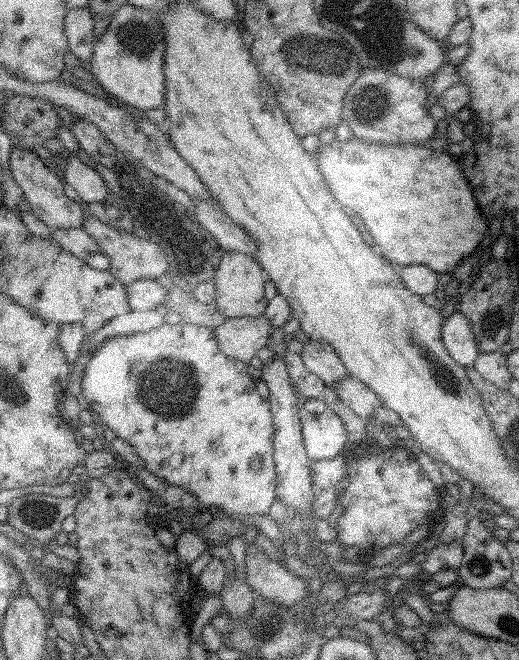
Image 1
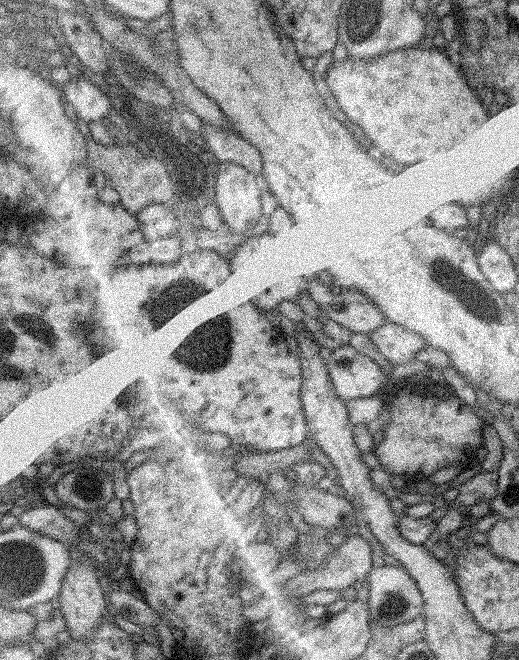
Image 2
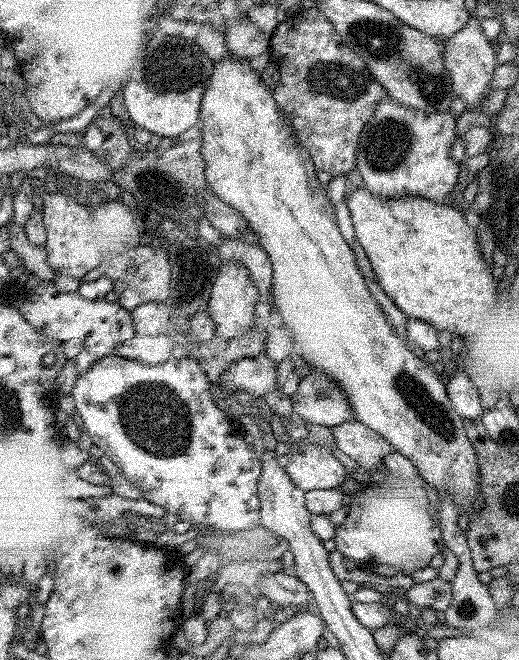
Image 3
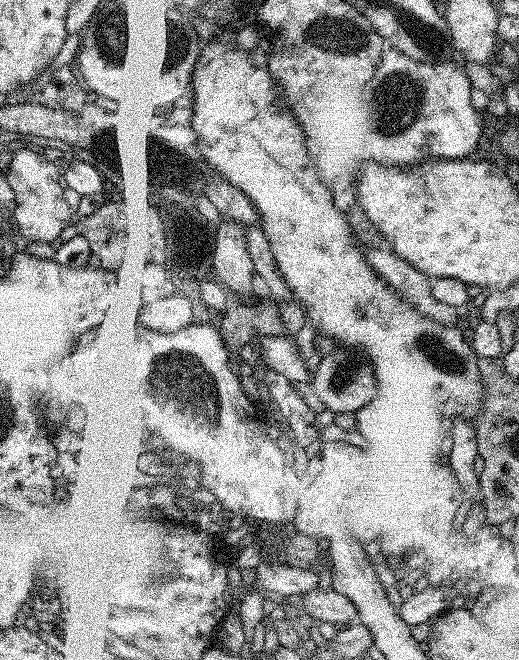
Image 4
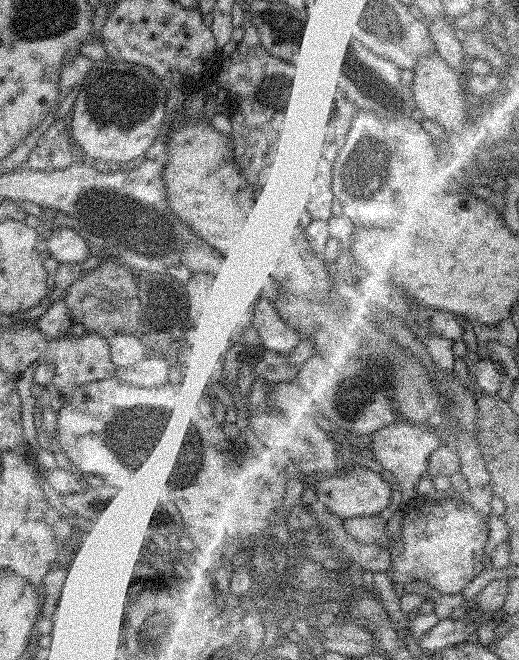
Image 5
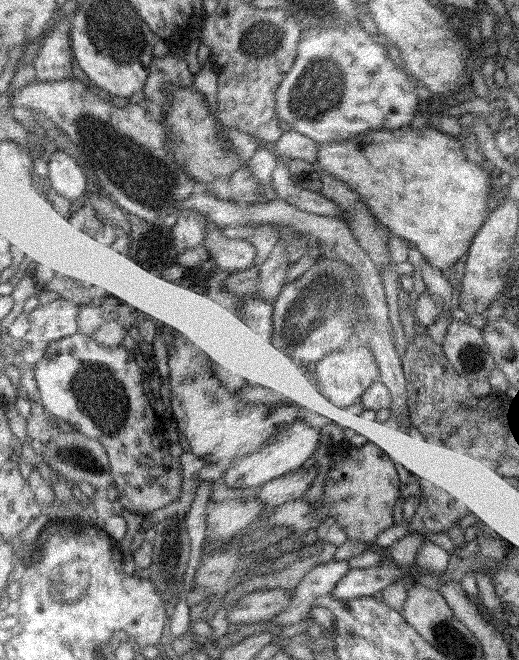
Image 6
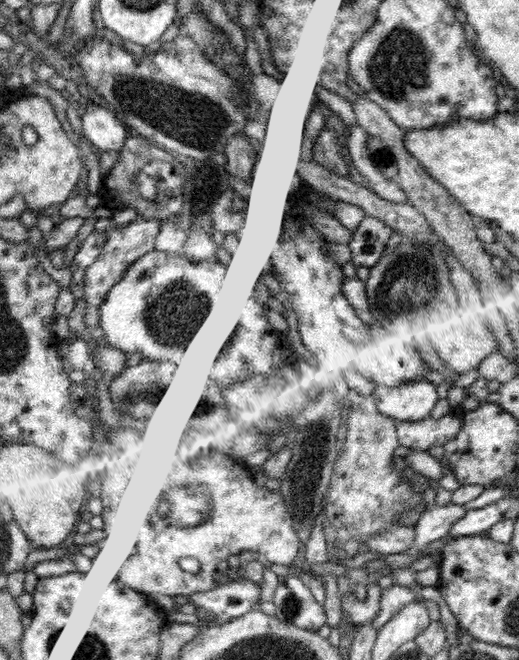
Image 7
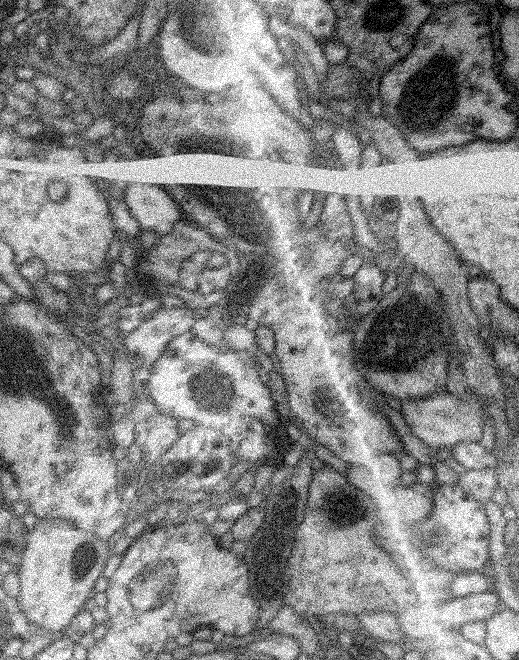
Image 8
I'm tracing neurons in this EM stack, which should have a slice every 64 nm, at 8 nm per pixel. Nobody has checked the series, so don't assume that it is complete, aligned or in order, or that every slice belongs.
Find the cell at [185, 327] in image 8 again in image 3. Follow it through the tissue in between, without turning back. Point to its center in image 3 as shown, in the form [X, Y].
[63, 316]

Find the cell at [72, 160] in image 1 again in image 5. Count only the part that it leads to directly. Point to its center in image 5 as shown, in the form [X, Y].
[69, 247]

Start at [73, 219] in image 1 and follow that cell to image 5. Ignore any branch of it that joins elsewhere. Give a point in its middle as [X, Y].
[19, 283]

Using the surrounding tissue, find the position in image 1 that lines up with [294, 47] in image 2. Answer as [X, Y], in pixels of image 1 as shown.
[290, 129]

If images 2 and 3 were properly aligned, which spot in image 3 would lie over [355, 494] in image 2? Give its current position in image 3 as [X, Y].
[307, 572]

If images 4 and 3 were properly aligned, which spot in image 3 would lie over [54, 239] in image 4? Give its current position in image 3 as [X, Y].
[80, 280]

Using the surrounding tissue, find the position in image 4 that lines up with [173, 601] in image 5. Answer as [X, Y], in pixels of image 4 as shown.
[188, 543]

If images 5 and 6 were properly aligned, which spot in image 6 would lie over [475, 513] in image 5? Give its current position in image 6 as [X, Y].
[388, 462]

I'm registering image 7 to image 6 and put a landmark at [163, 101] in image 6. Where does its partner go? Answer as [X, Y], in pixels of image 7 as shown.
[192, 37]

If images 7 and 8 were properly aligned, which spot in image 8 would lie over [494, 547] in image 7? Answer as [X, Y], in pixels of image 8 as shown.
[464, 647]

